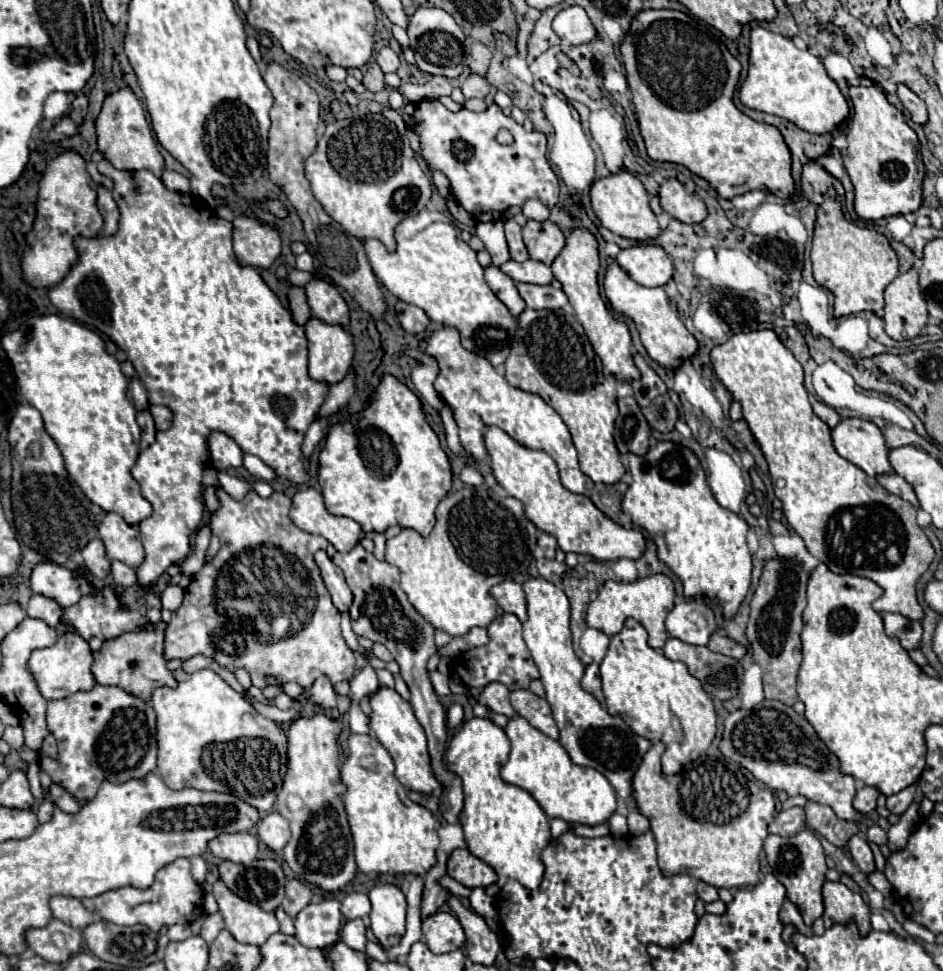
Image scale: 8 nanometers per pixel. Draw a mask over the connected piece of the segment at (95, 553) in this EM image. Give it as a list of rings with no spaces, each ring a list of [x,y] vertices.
[[[99,538],[91,540],[91,542],[81,550],[81,554],[83,554],[83,560],[85,560],[85,568],[91,572],[91,576],[95,576],[95,578],[99,578],[99,580],[103,580],[103,578],[109,576],[109,566],[111,566],[111,562],[109,562],[109,558],[105,556],[105,546],[103,546],[103,542],[101,542]]]

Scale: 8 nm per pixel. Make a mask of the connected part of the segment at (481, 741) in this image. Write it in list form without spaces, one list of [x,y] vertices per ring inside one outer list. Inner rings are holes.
[[[475,716],[471,720],[463,722],[461,730],[451,738],[445,758],[447,758],[447,768],[463,780],[465,808],[461,812],[461,828],[465,832],[469,852],[475,854],[477,858],[481,858],[483,862],[487,862],[499,874],[499,878],[515,878],[525,888],[533,890],[539,886],[539,882],[543,880],[543,874],[545,874],[545,866],[541,862],[541,850],[551,840],[551,832],[549,832],[551,822],[549,822],[547,814],[543,812],[543,808],[537,804],[537,800],[527,790],[523,790],[519,786],[511,786],[501,778],[499,770],[507,762],[509,752],[511,752],[511,742],[509,742],[505,730],[499,728],[489,718]]]

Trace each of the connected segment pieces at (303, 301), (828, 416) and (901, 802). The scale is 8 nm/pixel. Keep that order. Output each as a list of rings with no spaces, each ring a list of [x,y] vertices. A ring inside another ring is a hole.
[[[291,286],[289,288],[289,310],[293,314],[293,320],[297,324],[305,324],[311,316],[311,310],[307,306],[307,296],[305,296],[305,290],[299,288],[299,286]]]
[[[813,400],[813,412],[815,412],[829,428],[835,428],[835,426],[841,422],[841,416],[837,414],[837,410],[833,410],[831,406],[827,406],[827,404],[823,404],[823,402]]]
[[[911,784],[911,786],[903,788],[901,792],[887,796],[887,808],[889,808],[889,812],[891,814],[903,814],[909,808],[909,804],[913,802],[915,788],[917,788],[917,784]]]

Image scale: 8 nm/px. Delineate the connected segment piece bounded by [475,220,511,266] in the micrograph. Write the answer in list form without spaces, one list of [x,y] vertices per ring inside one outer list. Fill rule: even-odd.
[[[501,220],[479,222],[475,226],[475,234],[483,240],[483,244],[489,250],[495,266],[505,264],[511,258],[509,250],[507,250],[507,240],[503,238],[503,222]]]

